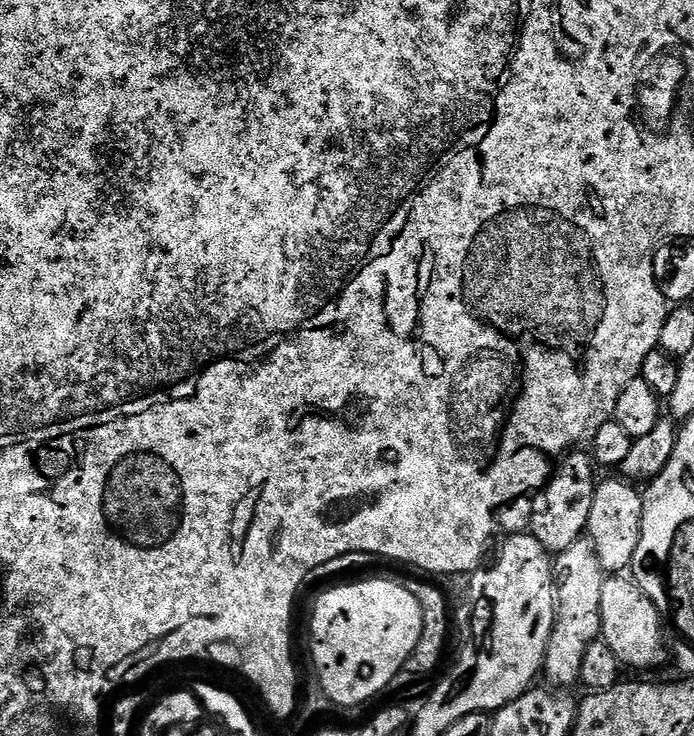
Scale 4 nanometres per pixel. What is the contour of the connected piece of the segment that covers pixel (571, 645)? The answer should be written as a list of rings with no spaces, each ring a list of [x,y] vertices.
[[[581,538],[574,546],[566,546],[554,560],[556,578],[556,625],[550,634],[548,649],[544,655],[543,679],[568,688],[580,679],[582,658],[586,650],[601,639],[602,630],[602,586],[606,573],[602,562],[598,562],[598,550],[594,542]]]

